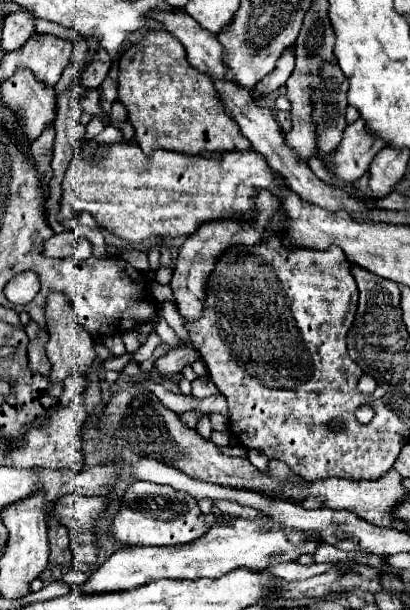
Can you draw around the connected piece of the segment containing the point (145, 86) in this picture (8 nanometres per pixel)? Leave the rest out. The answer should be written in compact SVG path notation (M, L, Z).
M148 30L148 34L138 44L122 52L118 60L118 102L126 106L128 120L134 126L136 142L144 150L144 154L152 154L154 150L162 148L190 156L204 156L206 152L210 158L220 158L222 152L236 146L240 150L250 148L250 142L236 132L238 124L222 108L212 78L188 64L184 48L166 30Z

